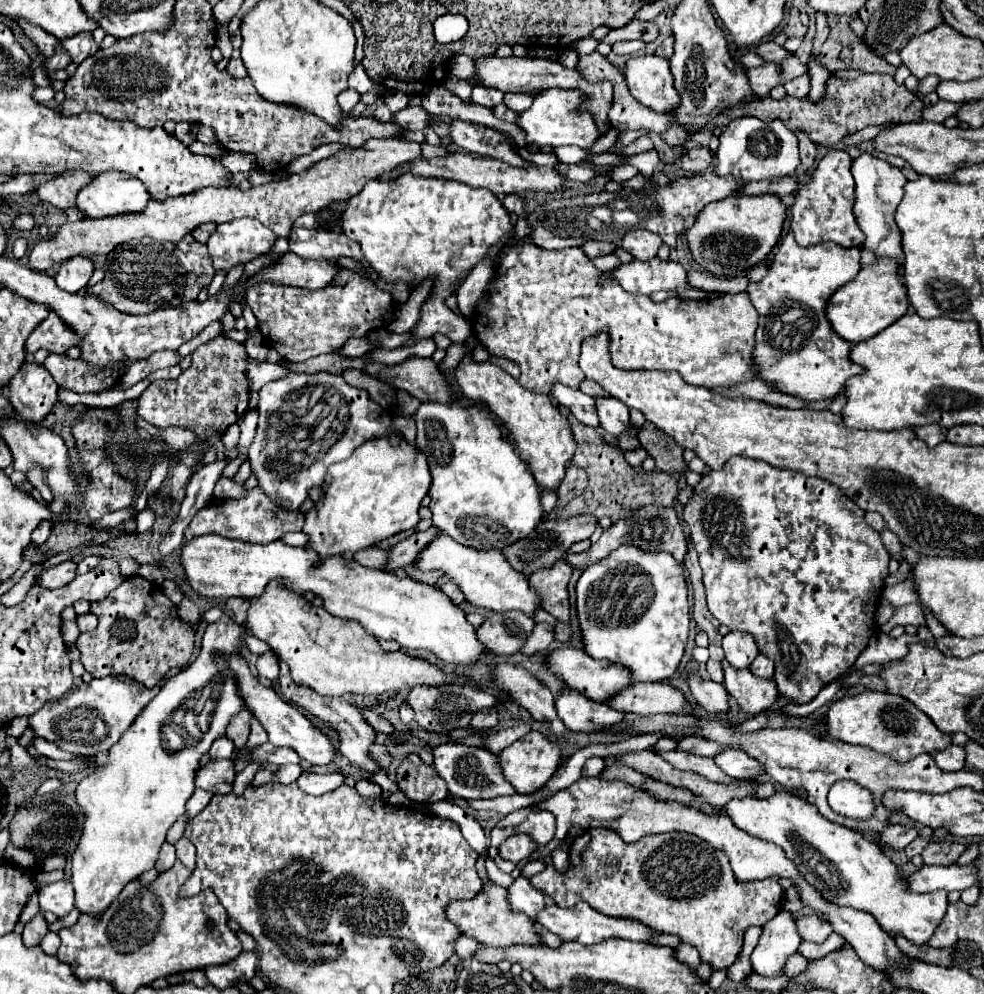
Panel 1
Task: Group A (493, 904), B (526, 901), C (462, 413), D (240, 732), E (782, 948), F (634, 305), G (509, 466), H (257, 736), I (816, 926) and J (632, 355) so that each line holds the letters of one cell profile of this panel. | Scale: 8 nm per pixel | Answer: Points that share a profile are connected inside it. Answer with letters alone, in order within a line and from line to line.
A
B
C G
D
E
F J
H
I

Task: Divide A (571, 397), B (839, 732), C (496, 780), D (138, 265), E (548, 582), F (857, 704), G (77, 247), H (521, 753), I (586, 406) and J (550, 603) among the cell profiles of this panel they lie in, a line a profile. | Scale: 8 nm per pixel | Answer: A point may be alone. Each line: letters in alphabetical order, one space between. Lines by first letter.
A I
B F
C
D
E J
G
H

